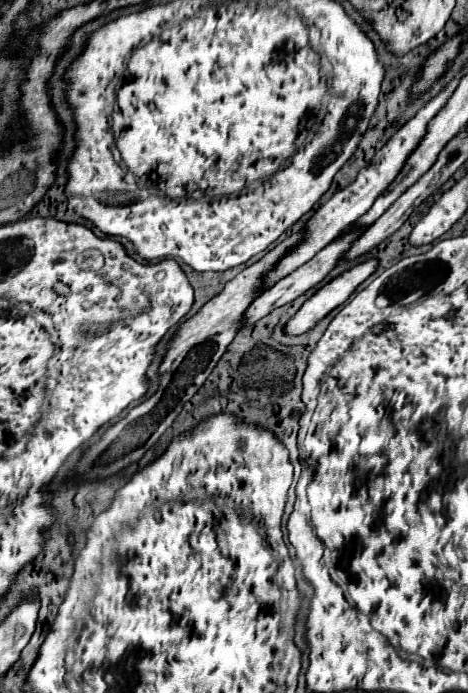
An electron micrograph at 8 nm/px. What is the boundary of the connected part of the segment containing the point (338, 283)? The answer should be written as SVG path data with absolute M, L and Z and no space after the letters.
M375 260L363 262L347 272L343 272L339 278L335 278L333 282L329 282L327 286L323 286L321 290L317 290L303 306L301 310L289 320L287 324L287 334L303 334L307 330L311 330L327 312L331 312L333 308L337 308L339 304L343 304L349 294L377 268Z

